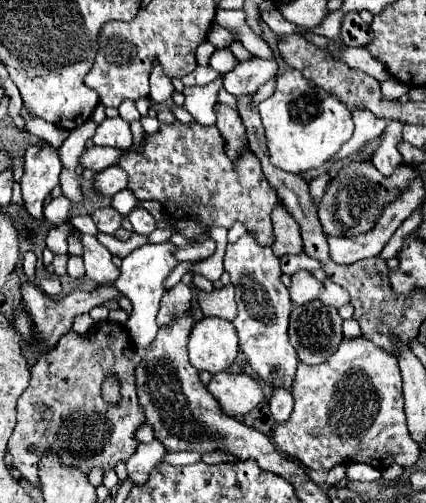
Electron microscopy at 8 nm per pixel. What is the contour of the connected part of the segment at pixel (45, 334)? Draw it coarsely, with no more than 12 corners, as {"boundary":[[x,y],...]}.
{"boundary":[[39,286],[21,294],[39,342],[23,348],[29,362],[51,350],[73,320],[93,306],[117,300],[115,286],[75,290],[51,300]]}

